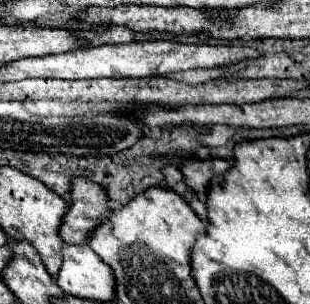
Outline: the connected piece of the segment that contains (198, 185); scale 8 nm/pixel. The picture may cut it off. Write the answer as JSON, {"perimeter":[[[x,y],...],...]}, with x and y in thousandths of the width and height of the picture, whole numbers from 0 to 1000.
{"perimeter":[[[671,516],[671,523],[613,523],[581,543],[581,563],[594,569],[594,595],[613,622],[639,635],[639,648],[665,648],[665,622],[677,589],[716,576],[742,549],[735,530],[710,516]]]}

